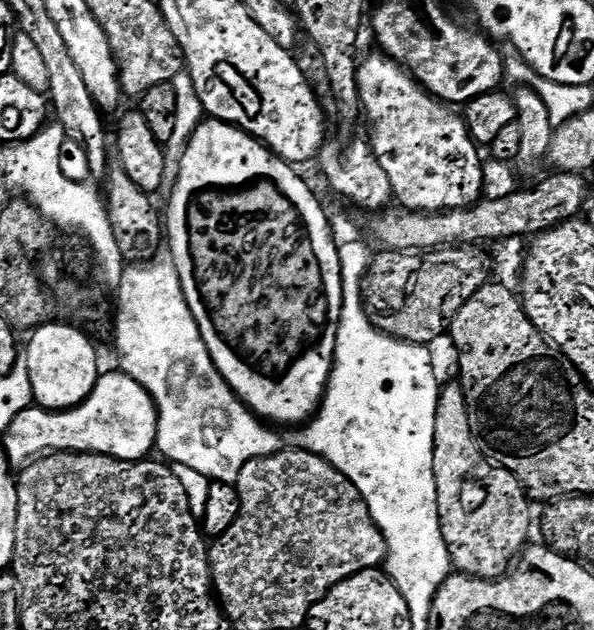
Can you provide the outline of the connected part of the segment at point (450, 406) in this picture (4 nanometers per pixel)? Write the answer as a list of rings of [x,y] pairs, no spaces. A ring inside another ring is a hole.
[[[458,382],[447,388],[445,385],[438,394],[434,473],[440,530],[448,546],[451,565],[461,575],[481,580],[505,576],[531,539],[531,501],[521,482],[483,452],[472,434],[466,393]]]

